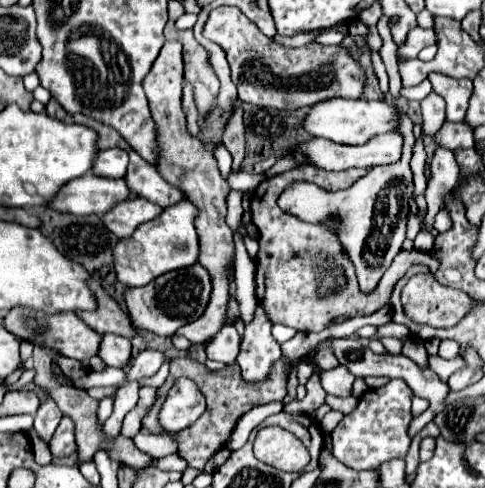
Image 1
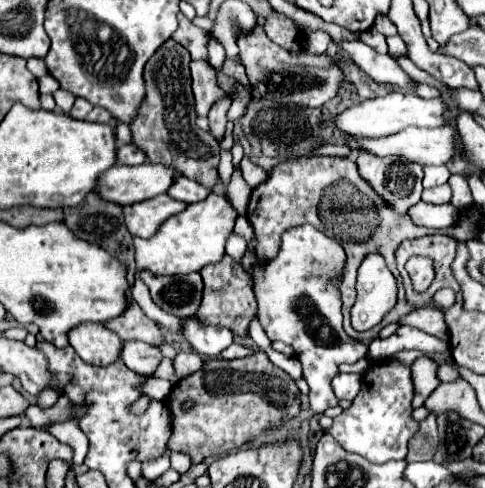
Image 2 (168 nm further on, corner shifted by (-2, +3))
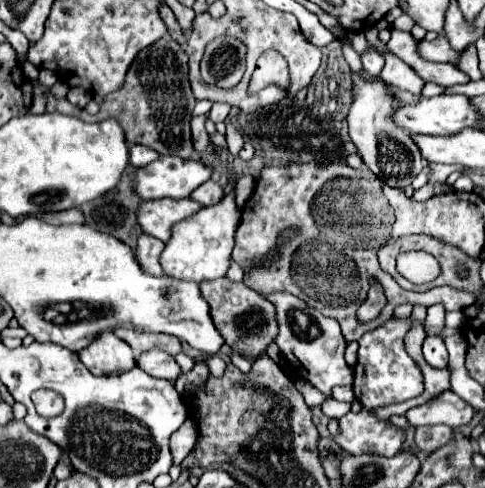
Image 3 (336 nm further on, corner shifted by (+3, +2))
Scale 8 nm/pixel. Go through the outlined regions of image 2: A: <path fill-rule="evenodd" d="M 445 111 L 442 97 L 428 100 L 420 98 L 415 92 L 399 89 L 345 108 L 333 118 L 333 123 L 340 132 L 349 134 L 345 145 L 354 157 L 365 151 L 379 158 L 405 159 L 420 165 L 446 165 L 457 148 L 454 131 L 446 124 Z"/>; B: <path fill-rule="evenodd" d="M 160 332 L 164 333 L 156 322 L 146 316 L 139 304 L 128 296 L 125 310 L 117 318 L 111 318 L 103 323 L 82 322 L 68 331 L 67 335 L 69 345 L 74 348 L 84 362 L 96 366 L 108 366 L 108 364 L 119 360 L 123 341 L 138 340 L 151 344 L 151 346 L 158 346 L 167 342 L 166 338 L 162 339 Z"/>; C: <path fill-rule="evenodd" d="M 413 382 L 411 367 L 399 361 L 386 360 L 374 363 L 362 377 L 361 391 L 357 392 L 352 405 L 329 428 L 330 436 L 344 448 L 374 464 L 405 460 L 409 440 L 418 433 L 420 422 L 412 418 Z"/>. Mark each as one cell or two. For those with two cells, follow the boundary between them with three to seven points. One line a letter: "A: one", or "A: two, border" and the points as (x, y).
A: two, border (446, 124), (437, 127), (408, 126), (379, 138), (355, 135), (349, 137)
B: two, border (102, 325), (113, 331), (122, 341)
C: one

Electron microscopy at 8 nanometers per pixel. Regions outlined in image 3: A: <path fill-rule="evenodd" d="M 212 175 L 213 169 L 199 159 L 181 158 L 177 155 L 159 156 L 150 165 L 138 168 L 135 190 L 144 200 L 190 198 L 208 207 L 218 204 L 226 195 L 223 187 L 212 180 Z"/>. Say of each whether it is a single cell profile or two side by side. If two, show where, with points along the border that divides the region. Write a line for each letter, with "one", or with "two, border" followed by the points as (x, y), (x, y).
A: two, border (211, 180), (209, 179), (201, 184), (190, 197)

